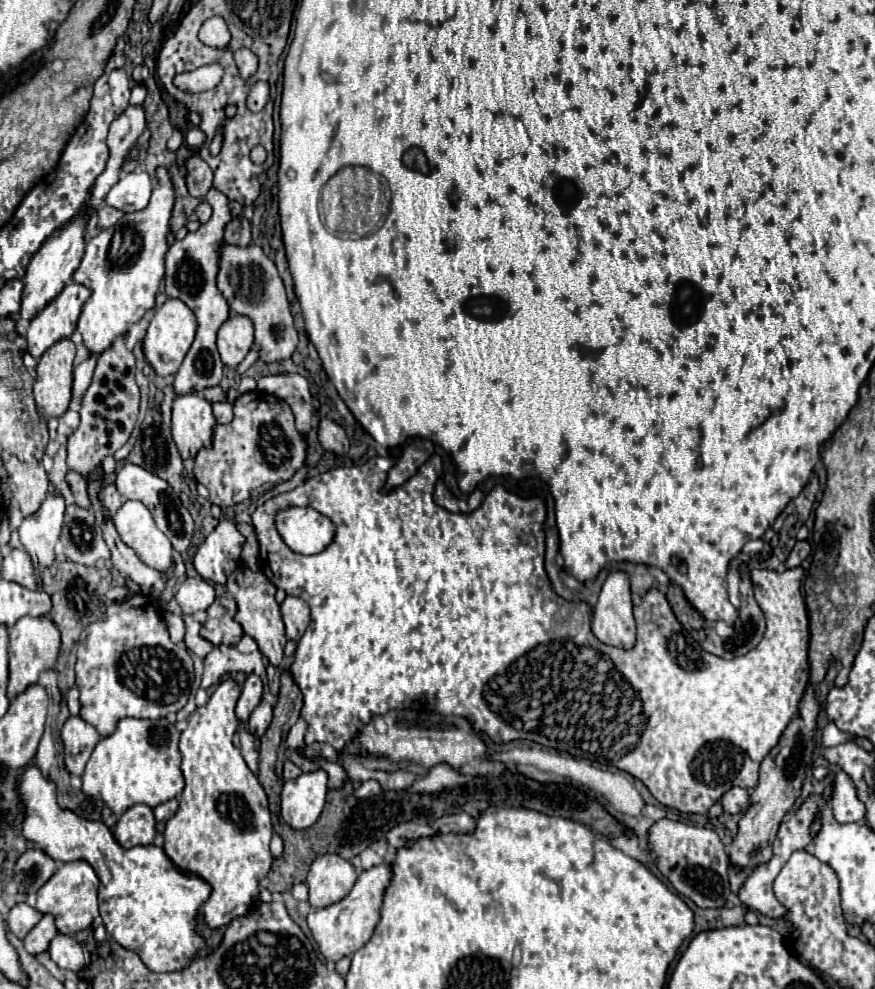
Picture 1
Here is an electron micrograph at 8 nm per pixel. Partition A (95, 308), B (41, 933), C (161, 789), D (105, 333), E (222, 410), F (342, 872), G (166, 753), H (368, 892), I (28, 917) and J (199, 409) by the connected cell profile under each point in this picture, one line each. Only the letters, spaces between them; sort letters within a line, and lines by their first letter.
A D
B
C G
E
F
H
I
J

